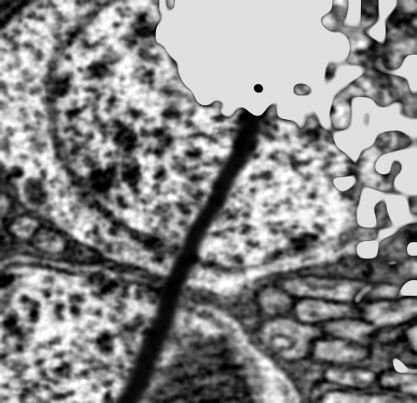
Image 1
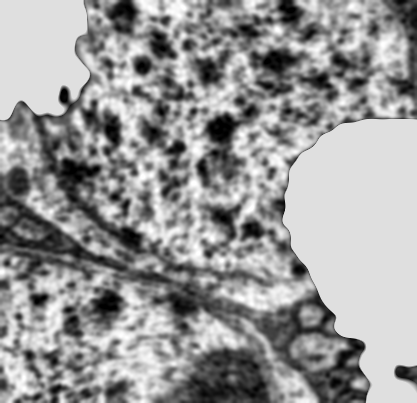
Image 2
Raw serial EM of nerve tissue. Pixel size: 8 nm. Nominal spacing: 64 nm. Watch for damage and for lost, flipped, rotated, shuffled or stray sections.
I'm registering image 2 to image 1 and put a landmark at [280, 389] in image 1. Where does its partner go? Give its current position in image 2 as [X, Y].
[300, 401]

